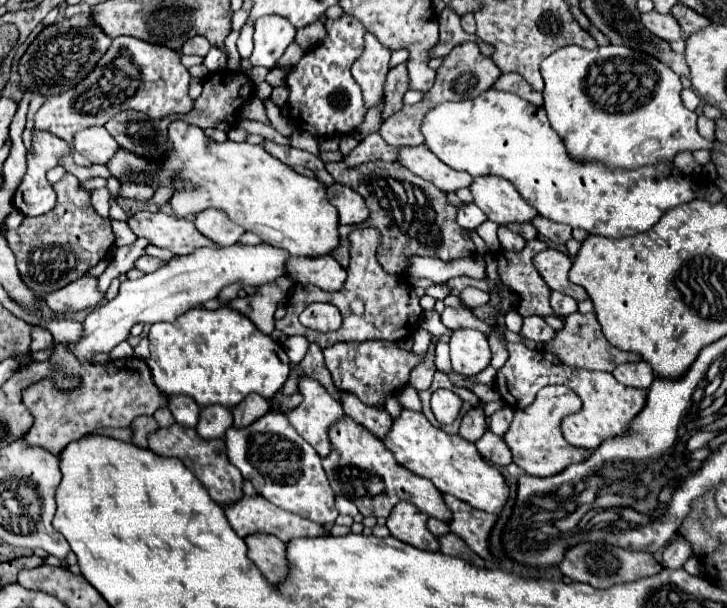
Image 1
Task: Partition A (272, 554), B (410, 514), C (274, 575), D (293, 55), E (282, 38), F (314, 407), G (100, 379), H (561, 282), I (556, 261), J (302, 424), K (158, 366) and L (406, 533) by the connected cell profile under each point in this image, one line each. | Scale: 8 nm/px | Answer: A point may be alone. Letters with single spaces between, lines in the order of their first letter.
A C
B L
D
E
F J
G
H I
K

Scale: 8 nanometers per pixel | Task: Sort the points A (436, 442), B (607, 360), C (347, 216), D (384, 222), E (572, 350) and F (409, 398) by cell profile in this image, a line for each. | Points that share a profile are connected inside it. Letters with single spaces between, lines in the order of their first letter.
A
B E
C
D
F

